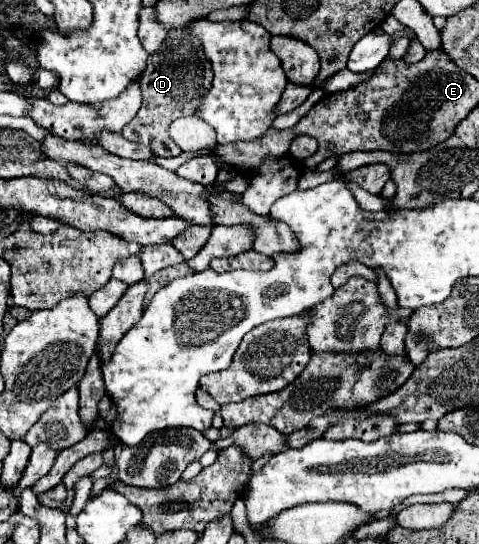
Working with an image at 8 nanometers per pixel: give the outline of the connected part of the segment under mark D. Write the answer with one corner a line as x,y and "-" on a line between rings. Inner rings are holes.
170,29
162,49
148,57
140,85
144,97
142,107
128,123
128,127
124,127
122,135
130,141
150,147
158,157
180,155
180,147
176,147
176,143
172,143
172,137
168,135
168,125
178,117
196,115
200,111
204,95
208,95
212,87
212,69
202,53
202,45
198,43
198,39
190,33

